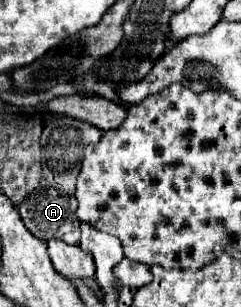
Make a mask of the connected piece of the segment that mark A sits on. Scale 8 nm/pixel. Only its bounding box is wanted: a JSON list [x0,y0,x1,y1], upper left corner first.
[18,115,102,245]

